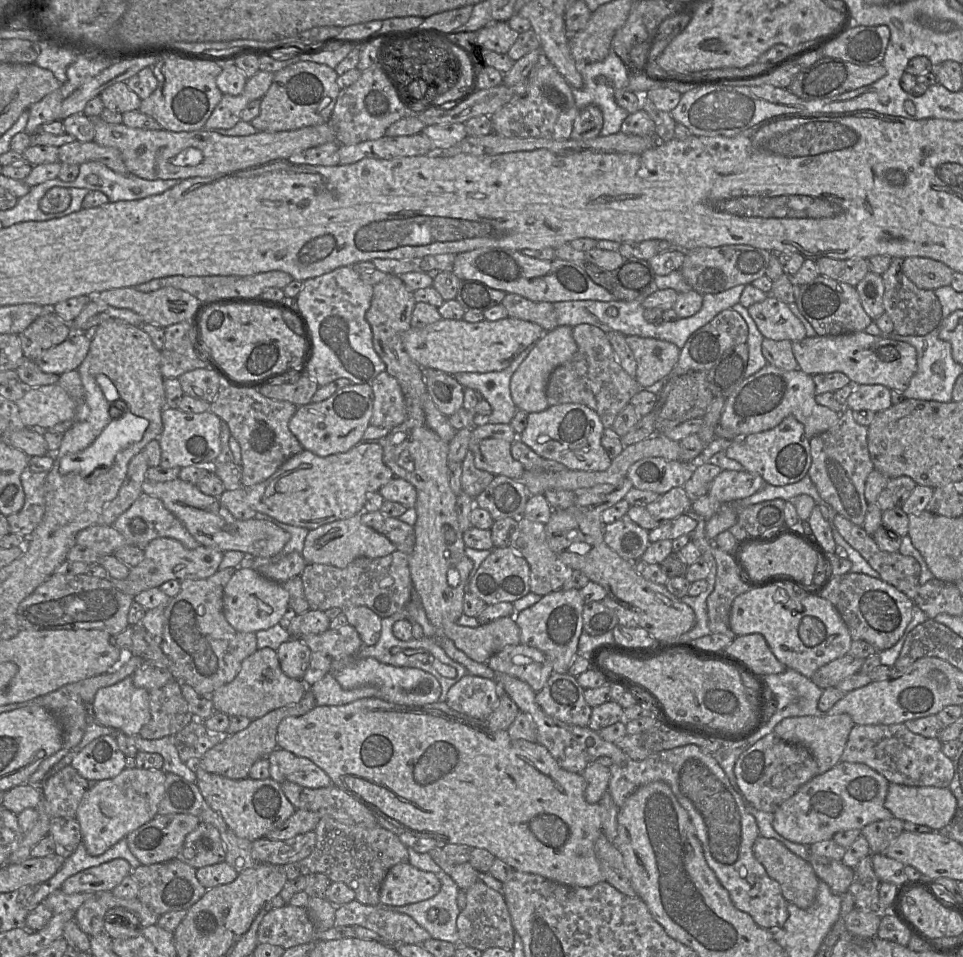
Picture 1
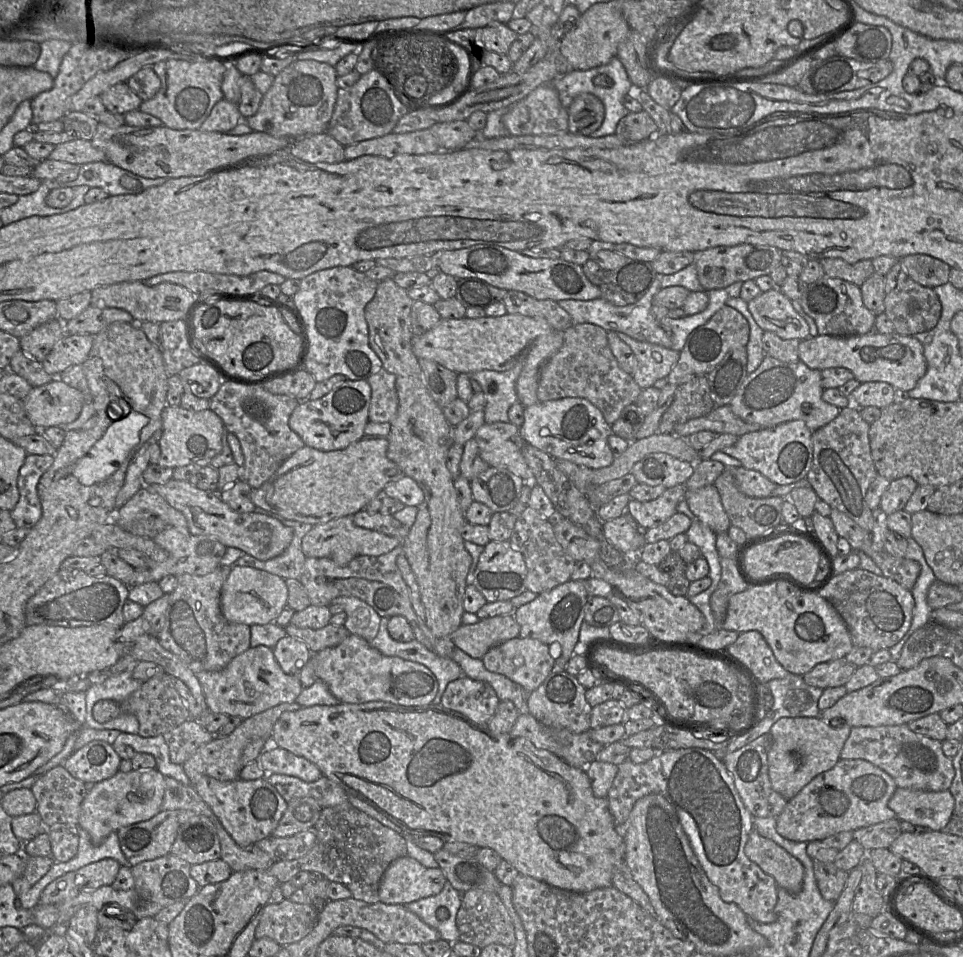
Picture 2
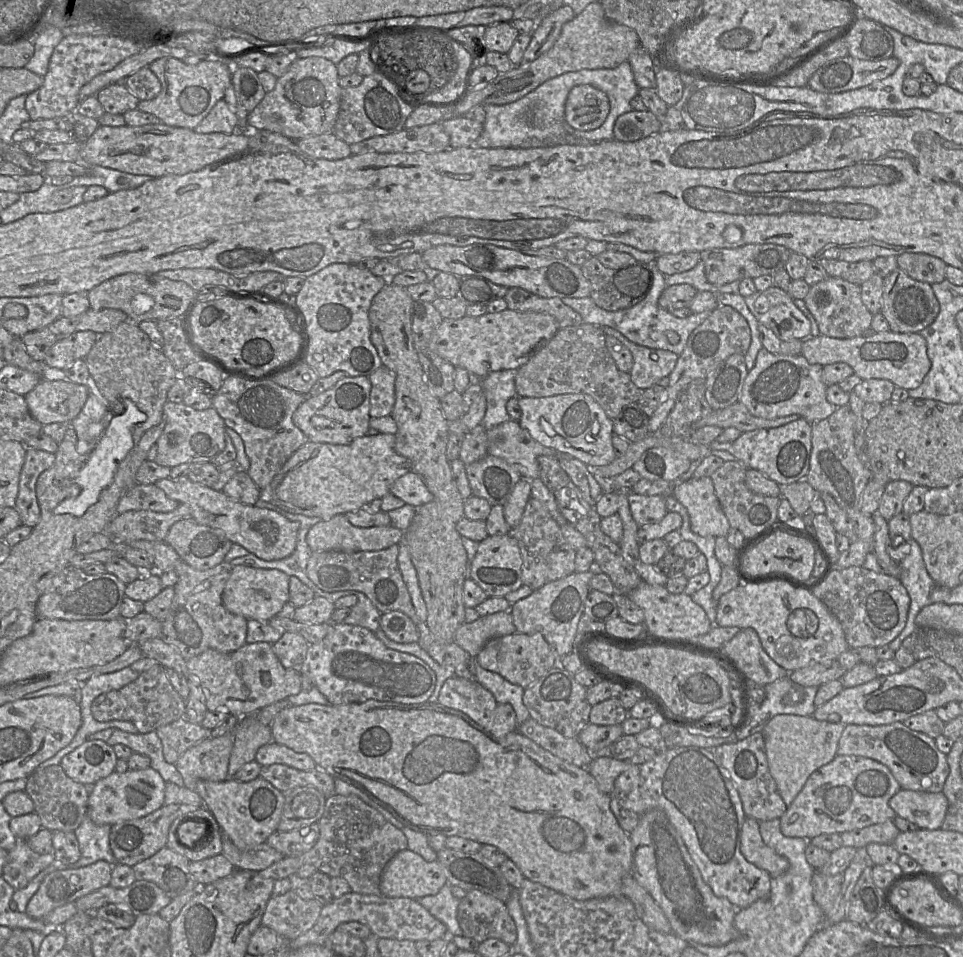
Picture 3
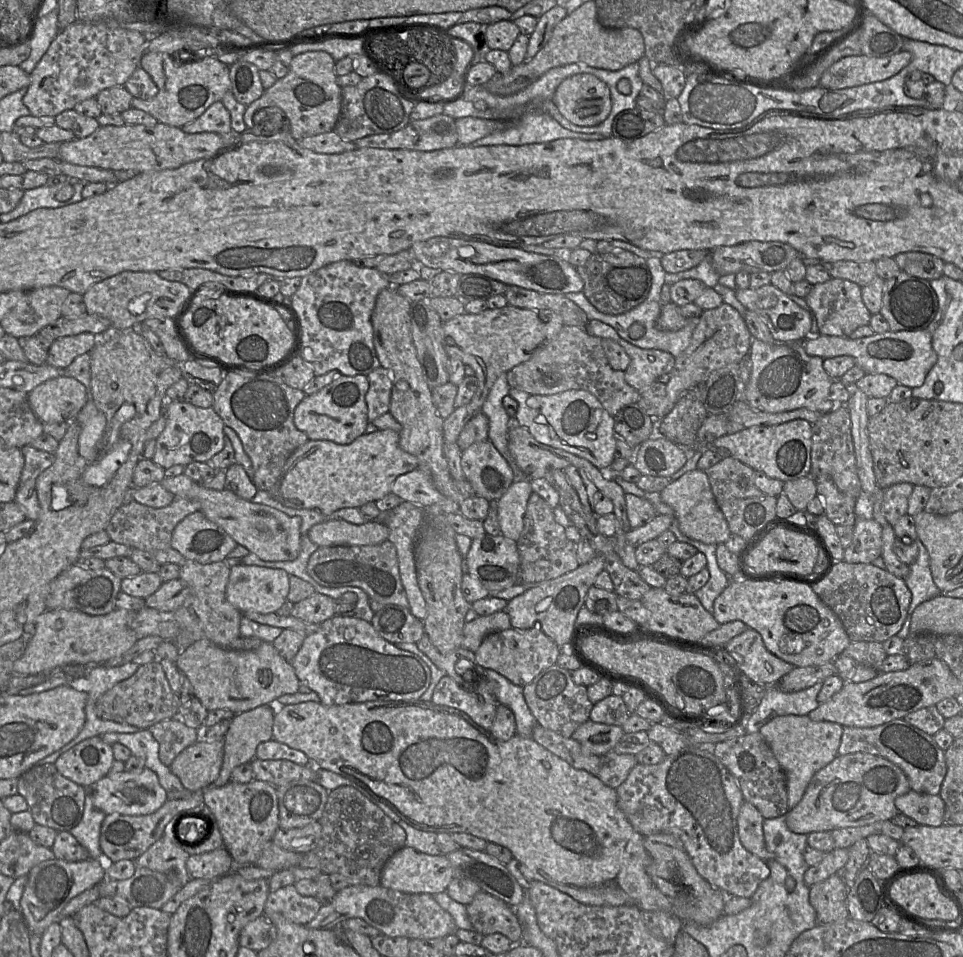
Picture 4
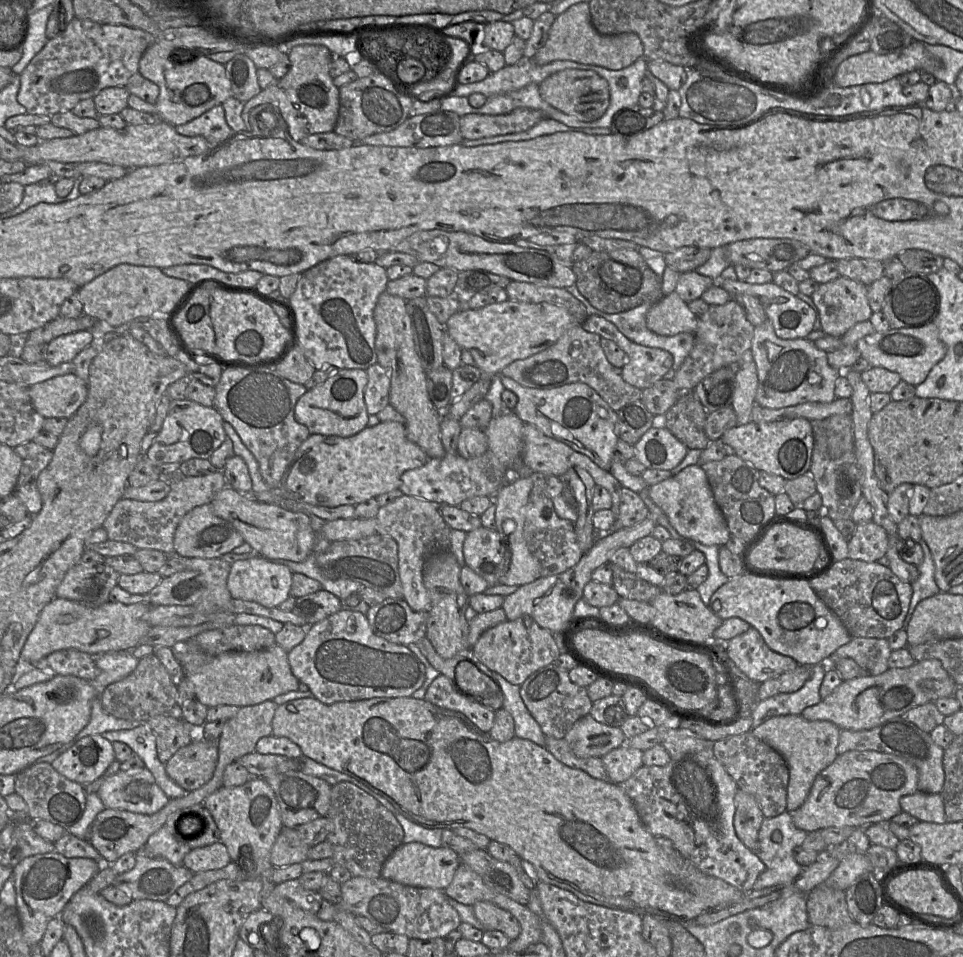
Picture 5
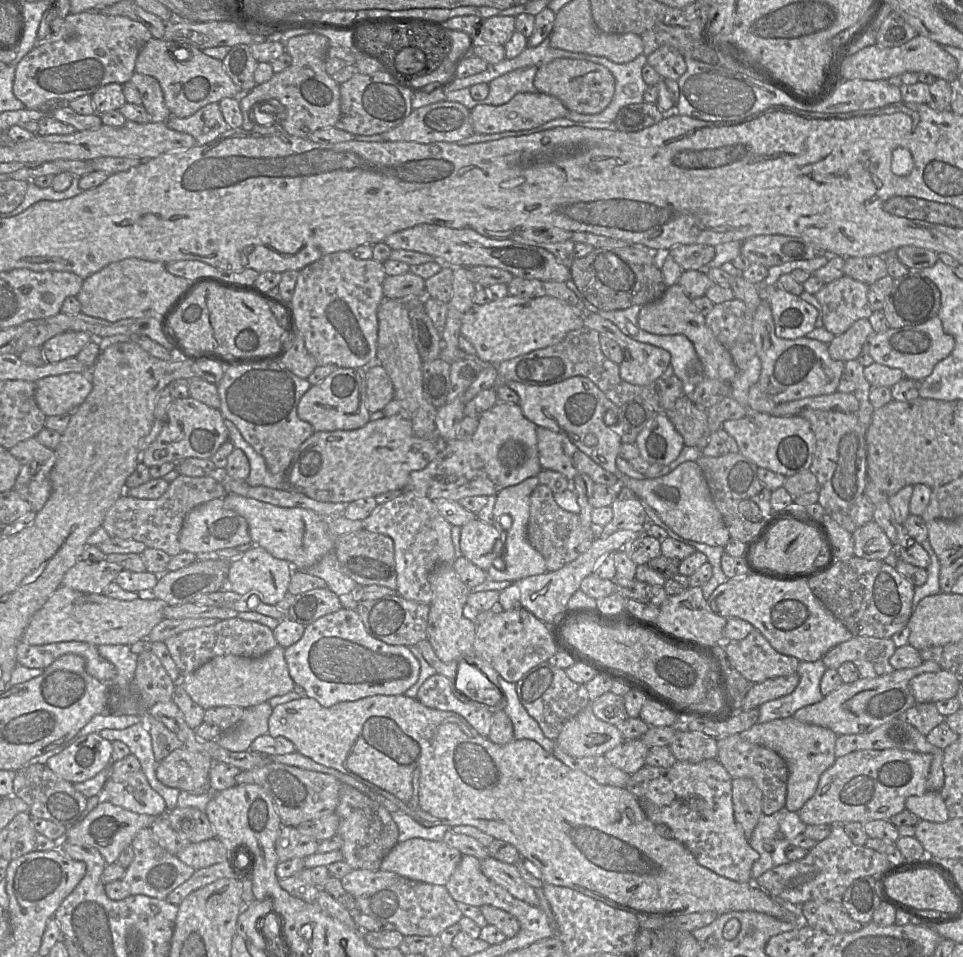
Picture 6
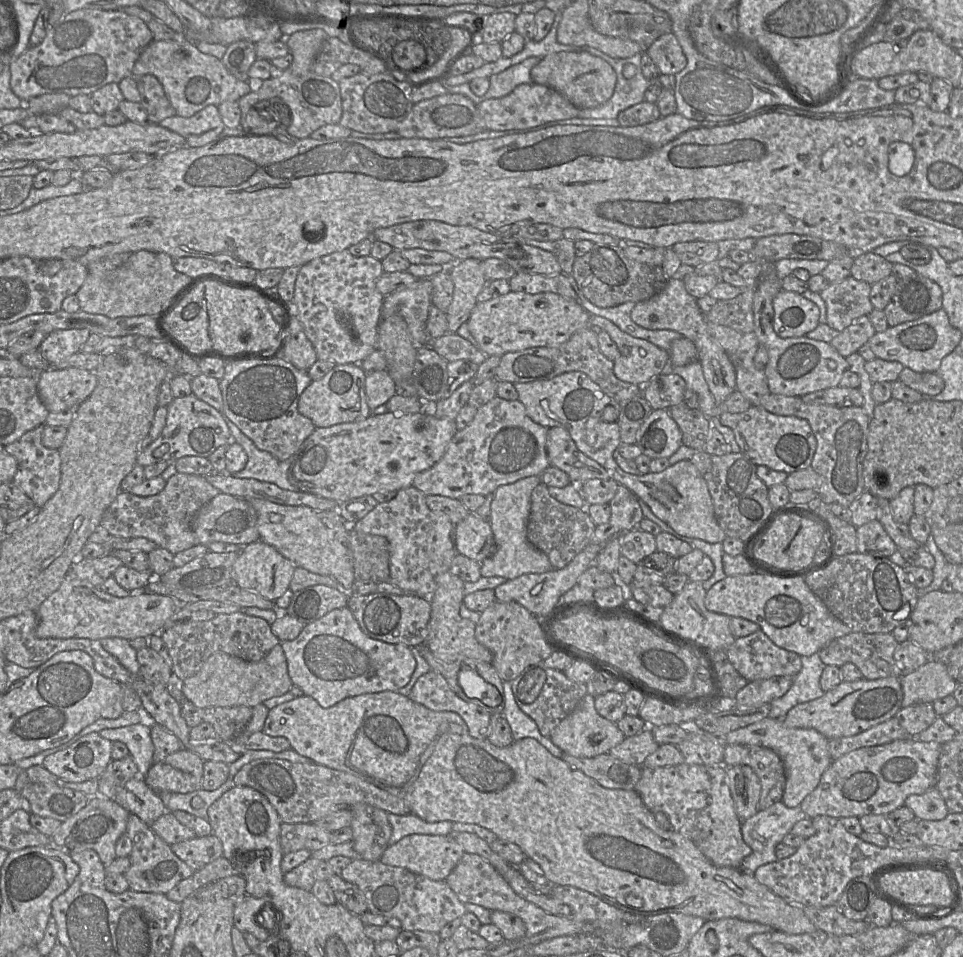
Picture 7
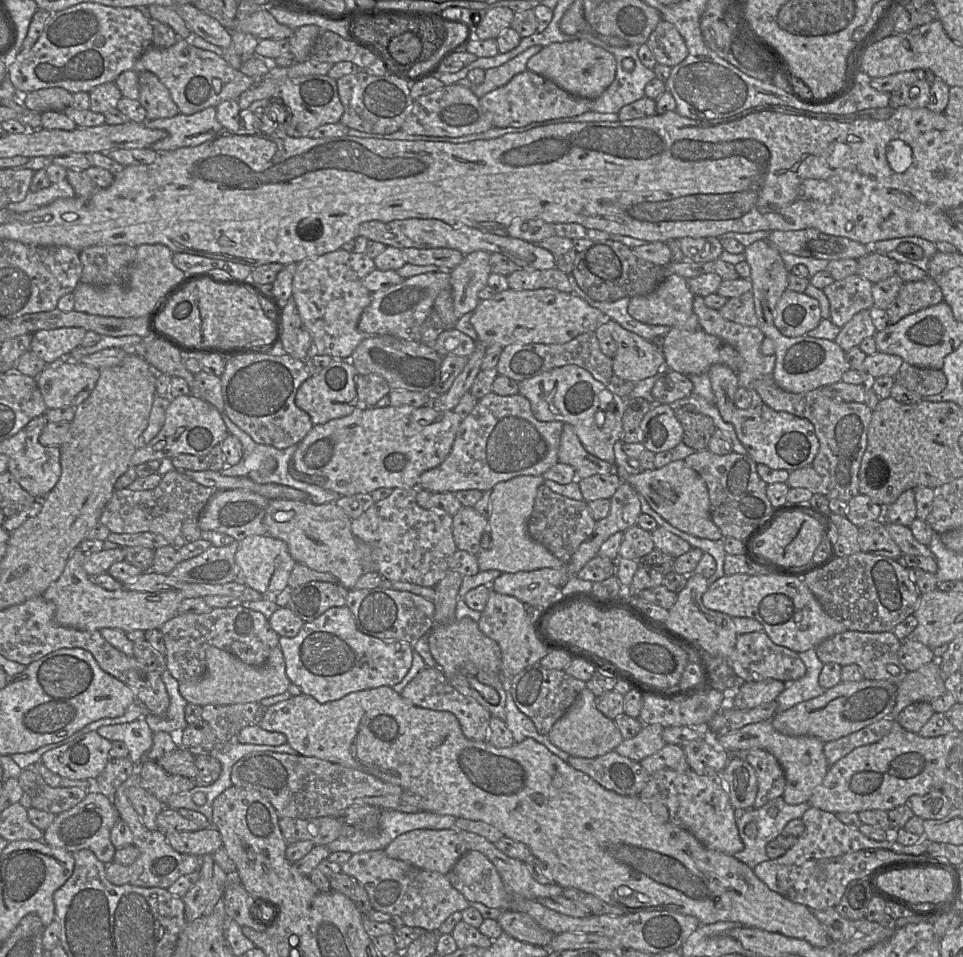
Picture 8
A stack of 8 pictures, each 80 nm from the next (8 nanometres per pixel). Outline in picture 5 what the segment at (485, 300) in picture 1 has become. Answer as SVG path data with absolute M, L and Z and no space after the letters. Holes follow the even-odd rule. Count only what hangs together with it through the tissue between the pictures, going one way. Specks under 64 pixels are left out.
M465 270L458 273L454 295L460 300L463 307L474 294L487 294L496 287L505 289L510 281L505 276L487 271Z

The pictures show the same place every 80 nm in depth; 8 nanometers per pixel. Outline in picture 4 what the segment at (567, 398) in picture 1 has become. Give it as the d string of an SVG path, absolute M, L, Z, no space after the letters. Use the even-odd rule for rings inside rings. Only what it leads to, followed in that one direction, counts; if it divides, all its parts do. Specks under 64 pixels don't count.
M564 325L558 335L540 347L529 360L506 372L506 378L511 388L529 394L553 395L575 389L589 391L612 416L640 398L640 392L626 382L624 372L610 366L602 338L576 326Z

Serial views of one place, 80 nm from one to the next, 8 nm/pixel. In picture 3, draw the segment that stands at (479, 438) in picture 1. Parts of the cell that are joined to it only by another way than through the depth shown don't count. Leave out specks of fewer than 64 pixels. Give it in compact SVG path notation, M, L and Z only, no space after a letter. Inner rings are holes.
M518 421L501 423L486 432L487 453L503 459L525 480L540 478L538 457L560 458L560 452L542 445Z

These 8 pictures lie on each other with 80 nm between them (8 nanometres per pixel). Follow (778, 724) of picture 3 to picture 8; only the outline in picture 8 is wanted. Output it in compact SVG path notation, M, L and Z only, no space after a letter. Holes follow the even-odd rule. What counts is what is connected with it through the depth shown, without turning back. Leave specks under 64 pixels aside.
M771 721L749 724L738 730L713 734L713 736L715 743L729 753L752 748L763 749L771 753L784 771L785 789L782 797L790 805L807 802L816 787L822 783L829 768L823 751L824 742L815 736L784 735L772 726Z

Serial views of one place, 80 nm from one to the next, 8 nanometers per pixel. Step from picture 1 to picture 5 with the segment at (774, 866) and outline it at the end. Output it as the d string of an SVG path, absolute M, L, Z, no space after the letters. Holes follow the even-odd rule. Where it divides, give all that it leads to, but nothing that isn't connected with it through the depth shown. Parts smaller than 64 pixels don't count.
M738 789L735 794L736 810L734 828L738 838L750 850L756 853L758 847L758 832L764 819L762 810L756 799Z

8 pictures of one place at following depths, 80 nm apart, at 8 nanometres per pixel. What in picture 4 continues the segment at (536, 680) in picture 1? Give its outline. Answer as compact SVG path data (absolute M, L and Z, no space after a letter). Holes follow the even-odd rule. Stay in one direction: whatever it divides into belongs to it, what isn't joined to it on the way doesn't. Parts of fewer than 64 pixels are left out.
M539 627L529 629L509 628L490 633L475 651L478 665L493 669L506 677L512 683L524 687L530 683L542 670L556 664L561 654L559 647Z

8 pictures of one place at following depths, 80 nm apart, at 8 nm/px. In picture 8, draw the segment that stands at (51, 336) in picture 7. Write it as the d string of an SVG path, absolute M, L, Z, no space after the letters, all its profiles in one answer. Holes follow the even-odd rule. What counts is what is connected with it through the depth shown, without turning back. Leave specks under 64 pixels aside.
M82 327L38 330L32 334L30 351L47 365L57 364L62 356L81 345L86 332Z

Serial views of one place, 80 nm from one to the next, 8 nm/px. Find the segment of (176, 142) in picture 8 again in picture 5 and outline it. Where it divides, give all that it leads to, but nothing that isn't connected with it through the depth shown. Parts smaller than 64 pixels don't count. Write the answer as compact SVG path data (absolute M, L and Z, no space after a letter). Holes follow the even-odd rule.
M221 104L185 124L174 127L179 134L184 136L203 136L210 146L217 146L226 141L233 132L226 122Z

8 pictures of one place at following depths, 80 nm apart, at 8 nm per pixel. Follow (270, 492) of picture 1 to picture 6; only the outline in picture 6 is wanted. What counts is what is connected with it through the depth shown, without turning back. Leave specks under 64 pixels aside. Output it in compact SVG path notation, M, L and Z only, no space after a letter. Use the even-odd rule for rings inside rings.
M398 416L369 421L355 430L314 431L292 458L285 472L285 488L282 490L300 492L320 502L344 504L392 490L402 491L410 473L424 469L443 448L444 443L438 434L437 439L418 438L413 433L411 420Z

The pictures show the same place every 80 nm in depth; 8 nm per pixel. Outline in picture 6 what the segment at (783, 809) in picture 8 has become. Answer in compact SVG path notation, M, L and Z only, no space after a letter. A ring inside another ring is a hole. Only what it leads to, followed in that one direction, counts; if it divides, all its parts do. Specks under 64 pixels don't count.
M783 807L771 815L762 814L748 839L759 854L751 869L752 881L776 866L790 862L785 854L791 840L803 834L806 828L797 812Z

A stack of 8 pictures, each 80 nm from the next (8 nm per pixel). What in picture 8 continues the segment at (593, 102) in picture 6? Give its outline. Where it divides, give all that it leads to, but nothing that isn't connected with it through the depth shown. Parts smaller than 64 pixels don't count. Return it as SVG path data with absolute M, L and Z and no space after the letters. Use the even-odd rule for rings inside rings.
M574 40L543 47L528 60L527 69L551 80L574 96L595 100L615 79L616 59L600 46L586 40Z

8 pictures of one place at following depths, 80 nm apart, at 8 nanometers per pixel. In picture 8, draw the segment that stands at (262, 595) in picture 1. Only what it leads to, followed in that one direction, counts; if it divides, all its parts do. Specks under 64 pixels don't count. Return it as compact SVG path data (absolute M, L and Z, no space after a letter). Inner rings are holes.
M251 535L239 541L235 563L239 580L264 596L275 597L288 585L288 578L296 561L284 541L269 535Z

